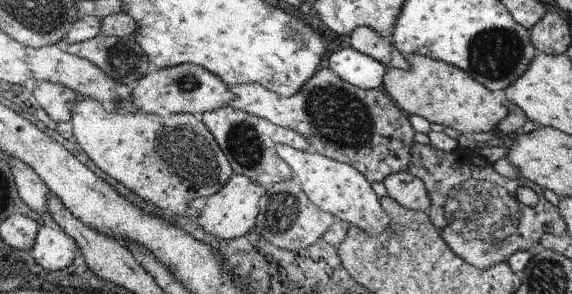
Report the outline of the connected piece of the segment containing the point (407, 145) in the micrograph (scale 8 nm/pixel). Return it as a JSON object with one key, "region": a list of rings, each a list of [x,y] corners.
{"region":[[[320,68],[291,97],[281,97],[258,83],[231,85],[234,98],[228,105],[291,128],[308,139],[310,150],[351,164],[371,183],[406,171],[415,130],[405,113],[383,88],[366,90],[343,81],[332,69]]]}

